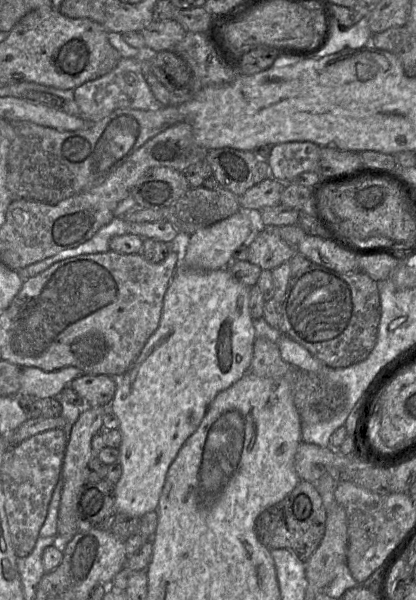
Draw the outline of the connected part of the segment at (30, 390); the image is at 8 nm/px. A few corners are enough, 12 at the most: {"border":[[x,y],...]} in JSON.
{"border":[[21,367],[17,394],[60,396],[85,375],[76,367],[44,371]]}

